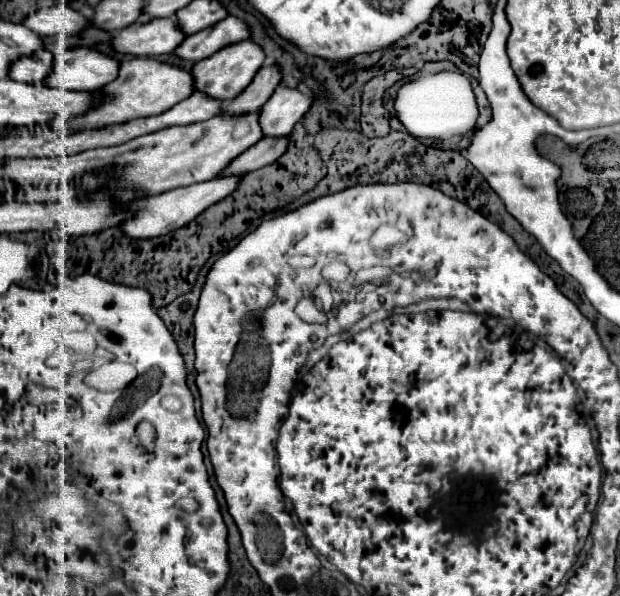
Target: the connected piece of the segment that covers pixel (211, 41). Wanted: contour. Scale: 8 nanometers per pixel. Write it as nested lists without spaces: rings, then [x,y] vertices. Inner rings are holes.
[[[226,17],[220,23],[216,23],[216,27],[208,27],[200,33],[188,35],[184,39],[184,43],[180,43],[180,47],[176,47],[176,57],[180,57],[182,61],[202,61],[210,55],[214,55],[218,49],[250,39],[250,31],[248,25],[236,17]]]

